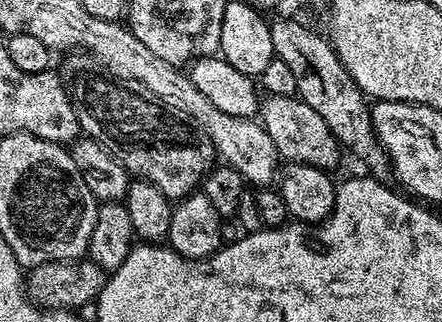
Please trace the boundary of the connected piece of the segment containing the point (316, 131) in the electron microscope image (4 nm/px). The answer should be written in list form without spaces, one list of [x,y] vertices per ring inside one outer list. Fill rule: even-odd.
[[[268,95],[260,103],[259,121],[264,126],[267,136],[275,144],[278,155],[290,163],[302,162],[308,166],[314,166],[326,172],[333,172],[337,166],[337,150],[339,143],[327,128],[323,116],[311,108],[311,104],[301,101],[300,97]]]

